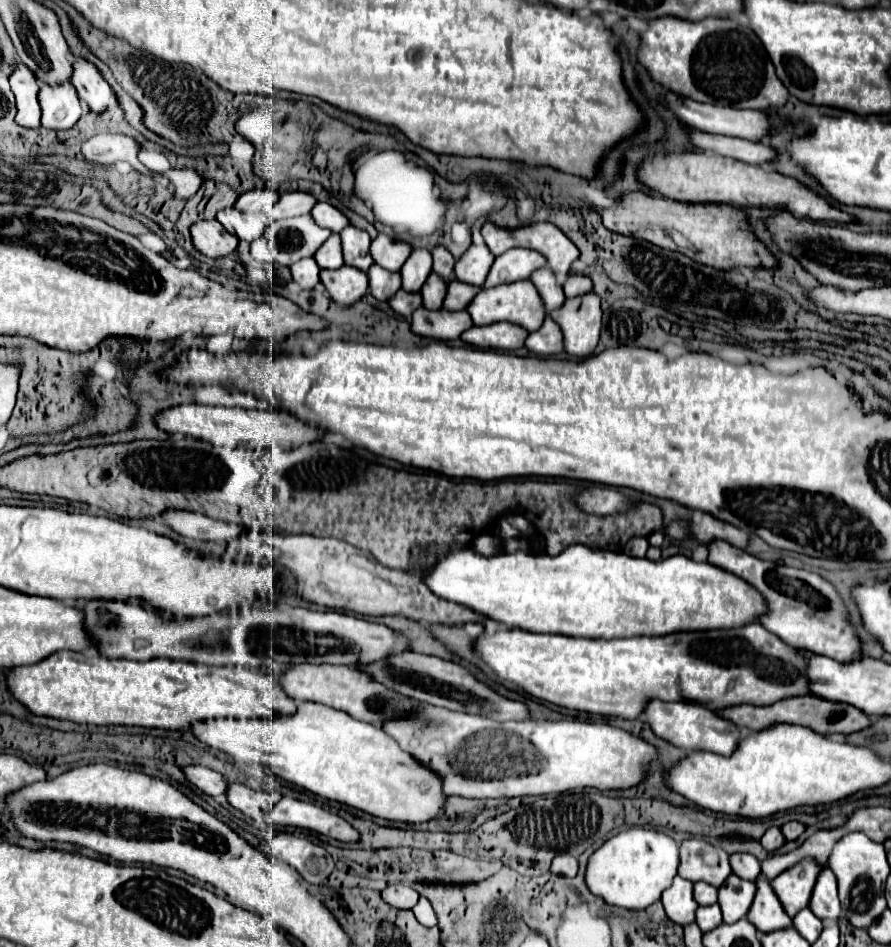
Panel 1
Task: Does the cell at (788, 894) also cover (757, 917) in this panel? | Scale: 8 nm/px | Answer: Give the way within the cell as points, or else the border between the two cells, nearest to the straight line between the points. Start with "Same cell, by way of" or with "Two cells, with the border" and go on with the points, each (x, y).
Two cells, with the border (770, 881), (772, 889), (775, 891), (775, 896), (779, 897), (779, 902), (782, 902), (786, 913), (792, 917)

